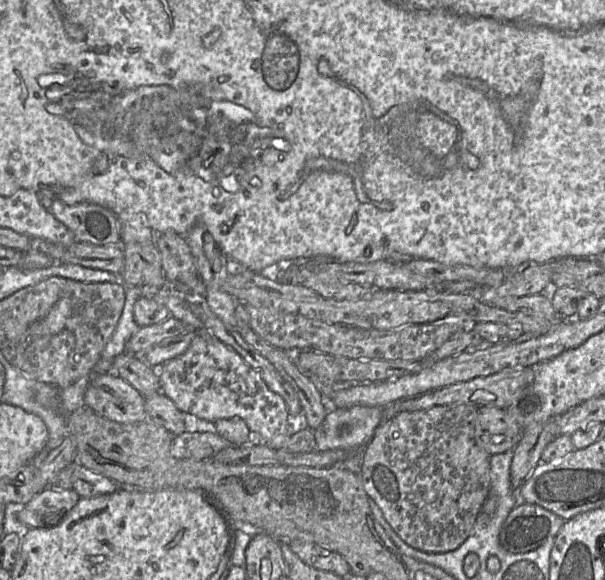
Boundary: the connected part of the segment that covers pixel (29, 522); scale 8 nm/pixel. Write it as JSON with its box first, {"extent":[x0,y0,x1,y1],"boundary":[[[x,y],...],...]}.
{"extent":[18,487,80,528],"boundary":[[[48,487],[25,504],[18,519],[30,528],[56,525],[78,503],[80,498],[73,488]]]}

